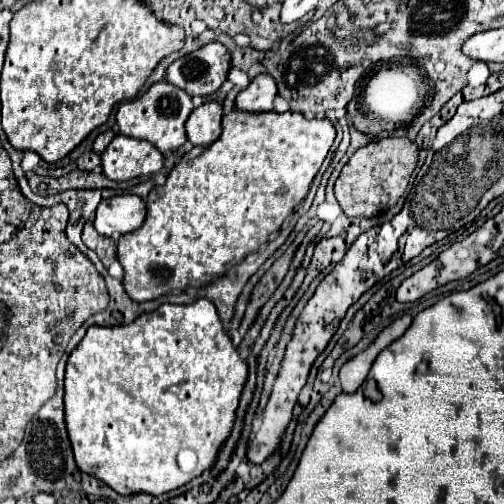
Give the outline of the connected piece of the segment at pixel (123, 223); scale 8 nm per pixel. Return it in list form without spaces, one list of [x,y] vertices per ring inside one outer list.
[[[124,194],[102,200],[96,208],[94,228],[102,236],[122,236],[138,230],[146,218],[146,204],[140,196]]]

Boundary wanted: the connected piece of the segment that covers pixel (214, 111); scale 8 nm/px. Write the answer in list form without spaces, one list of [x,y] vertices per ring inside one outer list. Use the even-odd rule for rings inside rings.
[[[214,100],[198,106],[186,120],[186,136],[194,146],[210,146],[220,138],[222,106]]]

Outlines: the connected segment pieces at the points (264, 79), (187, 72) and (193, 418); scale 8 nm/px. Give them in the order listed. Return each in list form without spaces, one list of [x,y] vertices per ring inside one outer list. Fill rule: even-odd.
[[[268,74],[256,76],[246,90],[236,96],[236,108],[246,112],[268,112],[276,98],[276,82]]]
[[[210,42],[172,62],[166,70],[166,80],[190,96],[208,96],[224,84],[228,70],[230,52],[220,42]]]
[[[206,298],[196,300],[192,304],[162,304],[158,310],[154,310],[150,314],[142,314],[126,326],[110,326],[110,328],[92,326],[92,328],[88,328],[86,336],[76,346],[76,350],[70,354],[68,364],[66,364],[66,394],[64,394],[66,428],[68,428],[68,436],[72,442],[72,450],[74,450],[74,458],[76,458],[78,468],[90,476],[94,474],[96,478],[104,480],[110,488],[114,488],[118,494],[124,494],[124,496],[136,494],[136,492],[160,496],[164,492],[170,492],[170,490],[184,486],[186,482],[200,476],[206,468],[210,468],[214,464],[218,448],[222,446],[222,442],[228,438],[228,434],[232,430],[234,412],[236,412],[238,398],[240,398],[240,392],[242,392],[246,378],[248,378],[248,366],[244,360],[238,358],[238,350],[234,348],[230,336],[224,332],[214,304]],[[184,448],[194,450],[198,456],[192,472],[182,472],[178,466],[178,452]]]

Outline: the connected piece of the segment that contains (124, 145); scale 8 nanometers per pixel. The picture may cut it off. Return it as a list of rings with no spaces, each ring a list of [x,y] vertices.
[[[118,134],[100,154],[102,170],[110,180],[130,180],[156,174],[164,156],[150,142]]]

